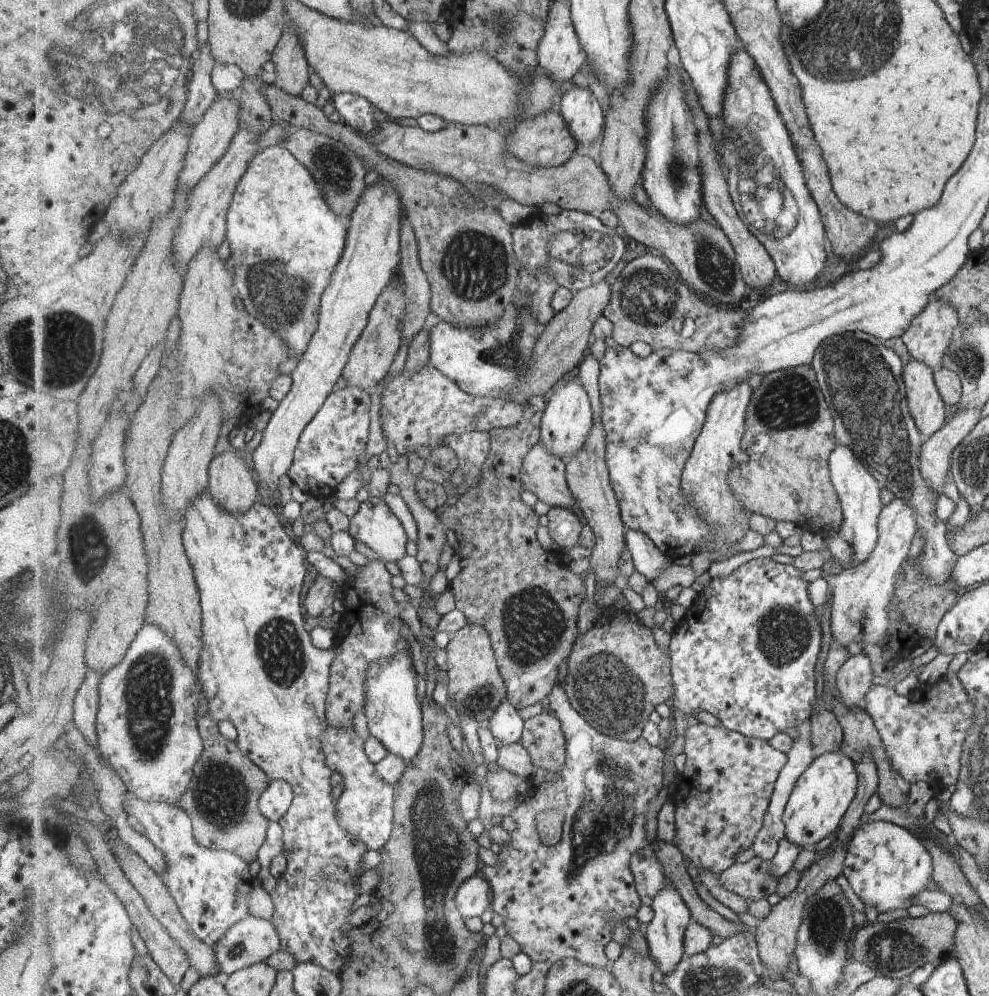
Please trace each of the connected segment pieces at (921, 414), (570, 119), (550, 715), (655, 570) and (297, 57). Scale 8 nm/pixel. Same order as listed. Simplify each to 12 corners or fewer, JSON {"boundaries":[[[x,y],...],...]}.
{"boundaries":[[[910,359],[901,374],[909,414],[931,437],[945,406],[931,370]],[[589,88],[565,92],[560,114],[580,152],[604,132],[606,116]],[[546,708],[526,719],[521,744],[549,779],[567,756],[562,724]],[[629,528],[626,546],[648,582],[673,560],[647,534]],[[303,42],[277,46],[275,87],[302,96],[309,85]]]}

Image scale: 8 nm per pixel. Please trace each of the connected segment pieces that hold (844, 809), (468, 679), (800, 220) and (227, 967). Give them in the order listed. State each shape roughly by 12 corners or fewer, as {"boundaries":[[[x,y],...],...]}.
{"boundaries":[[[819,754],[783,816],[805,848],[835,835],[858,792],[856,764]],[[470,623],[446,647],[448,694],[478,722],[507,697],[489,632]],[[733,52],[725,162],[751,232],[813,290],[826,228],[784,118]],[[249,916],[213,948],[220,973],[282,950],[277,928]]]}

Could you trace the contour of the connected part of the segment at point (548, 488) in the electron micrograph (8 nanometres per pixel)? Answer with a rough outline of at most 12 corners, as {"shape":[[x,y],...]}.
{"shape":[[542,441],[523,465],[527,491],[578,509],[566,463]]}

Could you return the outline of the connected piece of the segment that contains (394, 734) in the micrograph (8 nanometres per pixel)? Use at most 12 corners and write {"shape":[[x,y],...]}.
{"shape":[[413,658],[367,670],[370,736],[406,763],[423,744]]}

